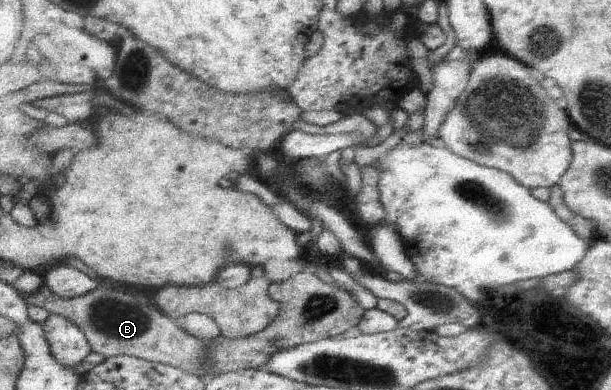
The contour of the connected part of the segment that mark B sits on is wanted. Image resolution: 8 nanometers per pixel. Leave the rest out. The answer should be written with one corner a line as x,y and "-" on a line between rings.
98,286
93,291
79,297
71,299
61,299
56,295
53,298
46,298
40,293
40,290
30,295
22,295
24,302
30,305
36,305
46,310
47,314
55,314
69,321
72,321
84,333
92,351
101,354
104,359
116,355
128,355
129,357
138,357
145,361
154,361
165,365
172,365
184,369
187,373
199,374
207,365
206,342
186,334
168,315
161,313
155,306
149,303
148,297
142,294
132,294
130,290
117,290
107,286

